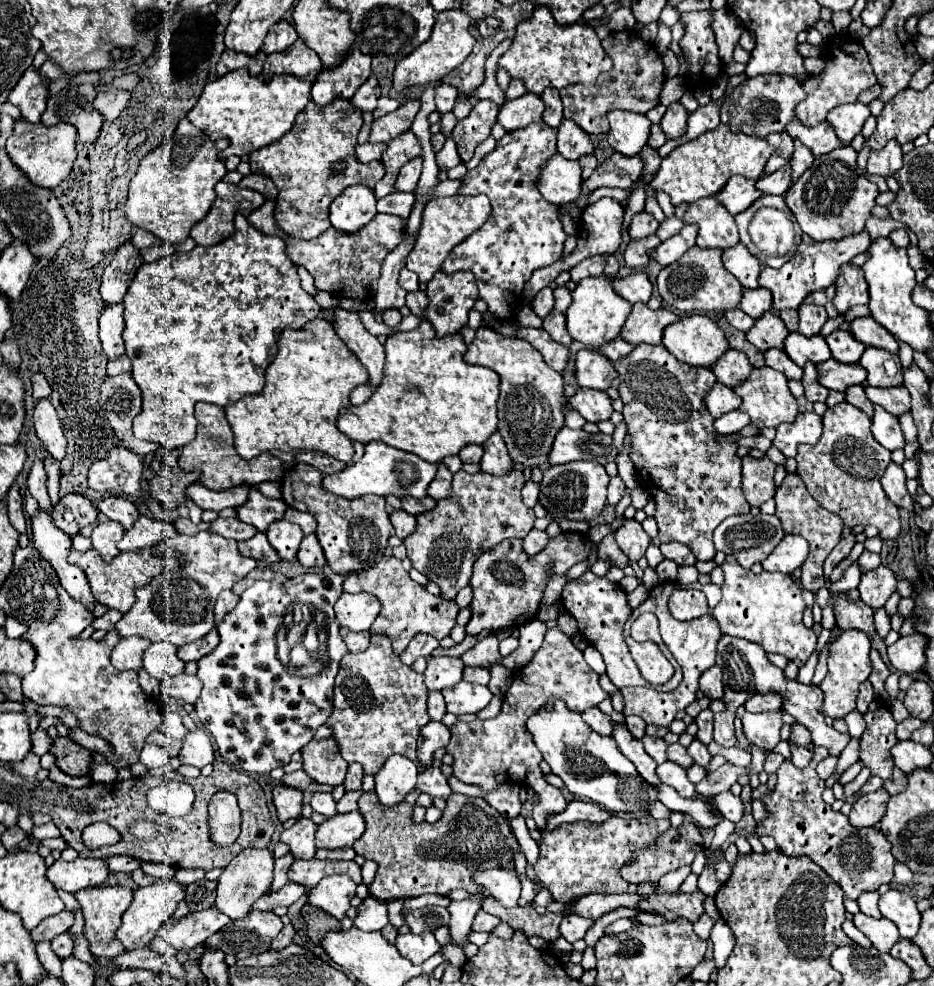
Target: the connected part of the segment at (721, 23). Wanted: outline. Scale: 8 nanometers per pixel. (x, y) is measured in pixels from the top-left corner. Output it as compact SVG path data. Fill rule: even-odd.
M721 8L721 10L715 10L715 16L713 16L713 32L715 32L715 38L717 38L717 46L719 46L719 58L723 64L729 64L733 60L733 50L739 42L739 36L743 32L743 26L739 24L739 20L727 10L727 8Z

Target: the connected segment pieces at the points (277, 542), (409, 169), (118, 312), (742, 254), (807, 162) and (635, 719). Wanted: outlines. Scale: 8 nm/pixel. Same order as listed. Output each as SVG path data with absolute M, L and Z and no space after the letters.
M277 520L269 526L267 540L277 550L277 554L281 556L283 562L291 562L291 560L295 560L295 552L299 552L303 532L299 526L291 524L287 520Z
M413 158L401 168L395 182L395 192L413 192L419 182L419 176L421 176L421 158Z
M123 304L107 306L99 318L99 338L103 344L103 352L109 360L115 360L125 354L125 342L121 336L123 328Z
M737 244L735 248L723 250L723 264L727 272L731 272L747 290L759 288L759 272L761 262L749 254L749 250L743 244Z
M795 140L795 152L791 158L791 182L795 182L811 164L813 164L811 150L805 144L799 144L799 140Z
M625 716L625 724L635 738L641 738L645 734L645 722L639 716Z

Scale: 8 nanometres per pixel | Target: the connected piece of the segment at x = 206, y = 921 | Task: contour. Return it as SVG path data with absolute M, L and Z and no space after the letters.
M207 908L201 912L189 912L185 918L177 920L173 926L165 924L157 936L167 940L175 950L195 948L203 944L211 934L219 932L229 918L215 908Z

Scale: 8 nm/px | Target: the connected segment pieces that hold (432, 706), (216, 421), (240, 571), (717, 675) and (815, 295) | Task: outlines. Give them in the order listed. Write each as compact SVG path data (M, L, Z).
M429 692L427 706L429 706L429 716L431 716L431 720L441 720L441 718L447 714L447 710L445 710L445 700L443 700L441 692Z
M197 402L195 404L195 418L197 418L197 436L193 442L181 448L179 466L185 472L199 472L201 484L205 484L211 490L227 490L239 484L261 484L265 480L279 480L283 464L279 458L275 458L271 452L261 452L259 456L251 460L243 460L235 448L233 448L233 432L229 428L229 422L225 418L225 412L221 406L209 404L209 402Z
M199 532L195 536L177 534L155 546L155 554L167 554L169 550L179 550L187 558L181 570L171 570L155 576L147 586L135 592L137 602L133 608L115 624L121 636L141 636L151 642L171 642L173 646L189 644L205 636L213 628L213 606L225 588L233 588L243 580L257 562L241 556L237 550L237 540L227 540L209 532Z
M713 666L703 676L699 678L699 690L711 698L711 700L721 700L723 698L723 680L721 680L721 668Z
M829 286L827 290L819 290L819 292L811 292L811 296L807 296L807 300L803 300L803 304L819 304L825 306L827 302L831 302L835 296L835 286Z

